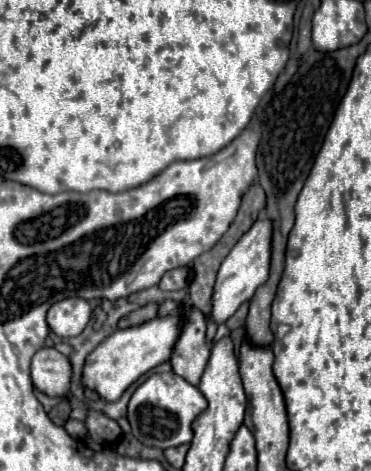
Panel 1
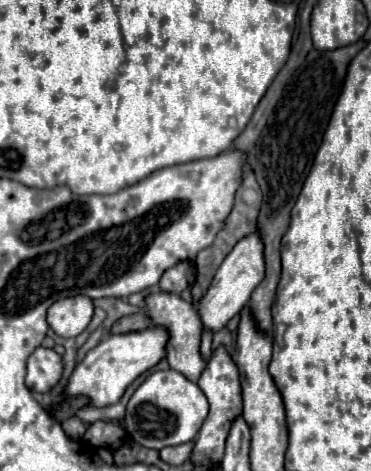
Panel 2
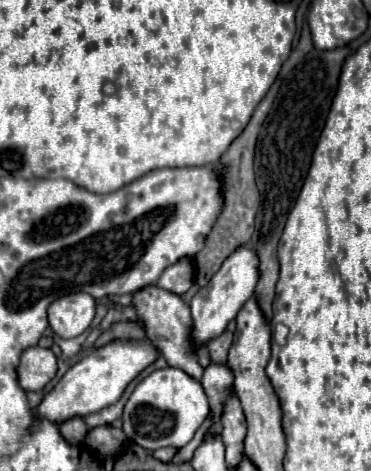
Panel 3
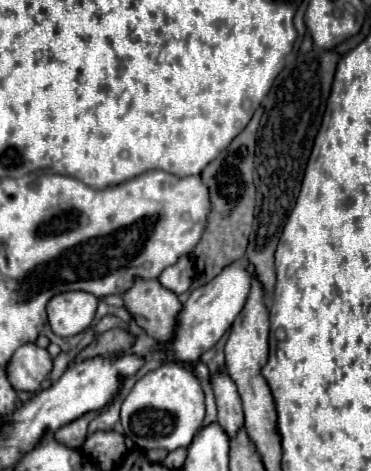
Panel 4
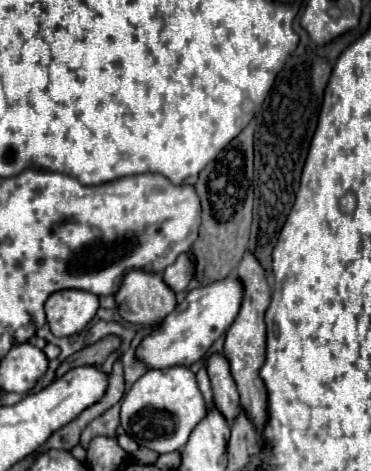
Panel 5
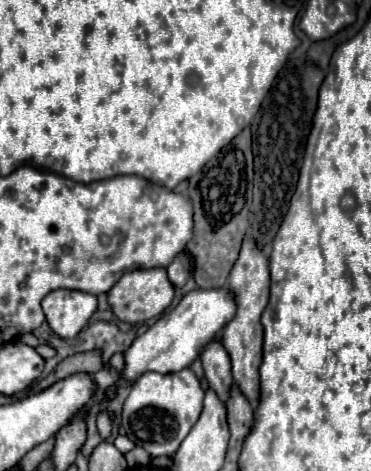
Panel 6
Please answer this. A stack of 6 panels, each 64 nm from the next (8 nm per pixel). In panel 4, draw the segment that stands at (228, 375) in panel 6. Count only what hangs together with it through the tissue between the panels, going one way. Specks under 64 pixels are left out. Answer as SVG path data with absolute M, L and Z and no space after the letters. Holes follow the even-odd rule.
M222 370L212 374L212 388L216 396L218 406L218 424L224 428L226 436L232 440L240 428L244 428L244 414L242 414L242 402L236 390L236 384L230 380L230 376Z

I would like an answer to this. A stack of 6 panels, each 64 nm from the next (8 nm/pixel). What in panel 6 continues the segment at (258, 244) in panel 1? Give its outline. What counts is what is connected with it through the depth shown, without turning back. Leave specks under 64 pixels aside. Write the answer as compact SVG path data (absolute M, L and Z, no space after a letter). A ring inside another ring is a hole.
M210 288L210 290L192 290L188 292L180 304L160 316L154 326L150 326L142 336L138 336L132 346L124 354L124 378L136 378L148 370L154 372L178 372L182 368L188 368L206 348L208 342L212 342L218 332L228 324L228 320L236 314L236 300L232 300L232 294L228 288Z

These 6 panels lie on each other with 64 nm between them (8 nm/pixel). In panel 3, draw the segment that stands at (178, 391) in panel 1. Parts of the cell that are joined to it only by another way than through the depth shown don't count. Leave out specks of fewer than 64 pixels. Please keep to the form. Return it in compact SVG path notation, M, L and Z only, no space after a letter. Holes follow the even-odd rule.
M168 366L164 370L154 370L136 386L124 406L122 430L134 444L148 450L158 450L164 446L182 448L192 440L194 432L200 428L208 414L208 398L200 382L190 378L180 368Z

